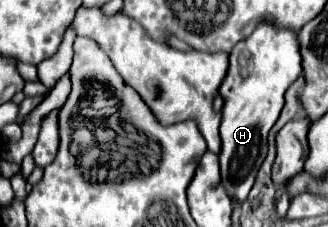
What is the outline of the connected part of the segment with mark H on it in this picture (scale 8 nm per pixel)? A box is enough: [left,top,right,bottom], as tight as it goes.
[220,22,302,202]

